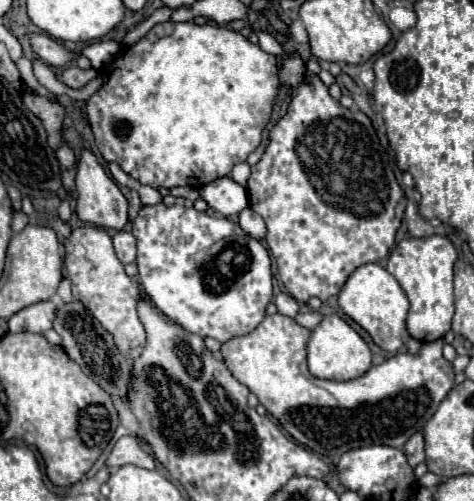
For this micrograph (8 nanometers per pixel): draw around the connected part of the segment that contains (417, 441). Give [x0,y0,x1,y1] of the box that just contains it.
[404,434,424,466]

